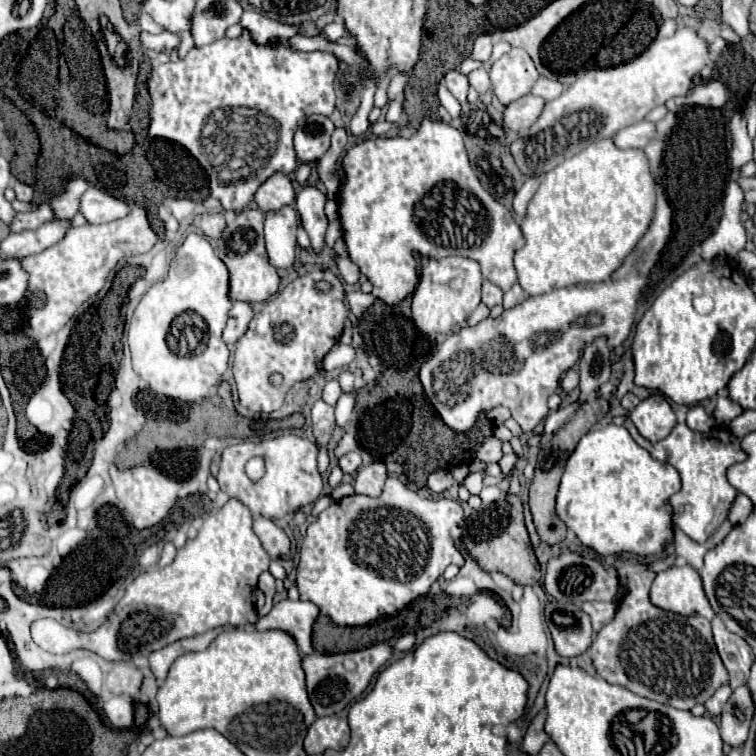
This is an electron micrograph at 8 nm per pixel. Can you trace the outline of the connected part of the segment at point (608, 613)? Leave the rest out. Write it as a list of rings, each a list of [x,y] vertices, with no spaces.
[[[585,602],[581,606],[585,614],[589,614],[593,630],[599,632],[607,622],[613,620],[613,614],[617,610],[617,602]]]

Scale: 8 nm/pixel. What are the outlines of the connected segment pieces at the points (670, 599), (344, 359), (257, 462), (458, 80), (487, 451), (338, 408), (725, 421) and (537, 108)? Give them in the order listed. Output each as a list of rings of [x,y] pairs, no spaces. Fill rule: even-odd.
[[[685,564],[673,566],[657,574],[651,586],[651,602],[663,610],[683,614],[683,616],[705,616],[713,618],[715,612],[703,592],[699,572]]]
[[[337,342],[324,358],[323,368],[327,371],[339,369],[338,367],[351,362],[356,357],[356,350],[350,345]]]
[[[251,458],[251,460],[247,462],[247,466],[245,466],[245,472],[247,472],[247,476],[249,476],[251,480],[259,480],[259,478],[263,476],[263,472],[265,472],[263,460],[261,460],[261,458]]]
[[[451,70],[445,74],[445,86],[447,90],[459,100],[459,102],[467,102],[467,90],[469,90],[469,82],[467,82],[467,76],[459,74],[457,70]]]
[[[489,436],[489,438],[481,444],[481,448],[477,450],[477,458],[483,460],[483,462],[487,462],[487,464],[499,462],[499,458],[503,456],[501,446],[503,446],[503,442],[501,442],[497,436]]]
[[[353,388],[351,392],[343,392],[335,404],[335,416],[337,416],[337,424],[339,426],[345,426],[351,418],[351,412],[353,412],[353,406],[355,406],[355,394],[357,394],[357,388]]]
[[[719,396],[719,400],[717,400],[717,408],[715,408],[715,412],[713,412],[713,418],[715,418],[715,422],[719,424],[719,426],[729,426],[731,424],[731,420],[733,418],[737,418],[737,416],[741,416],[743,414],[743,408],[737,404],[737,402],[731,402],[727,396]]]
[[[531,94],[511,102],[505,108],[505,126],[525,134],[535,124],[543,106],[545,106],[545,100],[539,96],[531,96]]]

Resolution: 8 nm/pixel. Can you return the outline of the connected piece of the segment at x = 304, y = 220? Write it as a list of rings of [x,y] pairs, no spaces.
[[[303,186],[297,194],[297,212],[301,216],[301,224],[311,238],[311,248],[319,254],[325,246],[325,230],[327,230],[327,216],[323,212],[327,196],[319,192],[315,186]]]

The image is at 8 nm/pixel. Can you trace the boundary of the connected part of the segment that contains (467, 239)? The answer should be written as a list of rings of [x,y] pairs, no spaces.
[[[425,118],[411,138],[373,138],[353,146],[345,154],[343,170],[345,182],[337,200],[343,222],[343,238],[351,260],[373,284],[375,298],[387,304],[399,304],[415,290],[417,276],[409,276],[411,270],[401,270],[401,250],[411,258],[413,252],[429,258],[473,258],[481,264],[483,276],[497,284],[503,292],[507,292],[517,282],[513,254],[525,244],[525,238],[511,212],[493,200],[477,180],[463,146],[463,136],[457,128]]]

